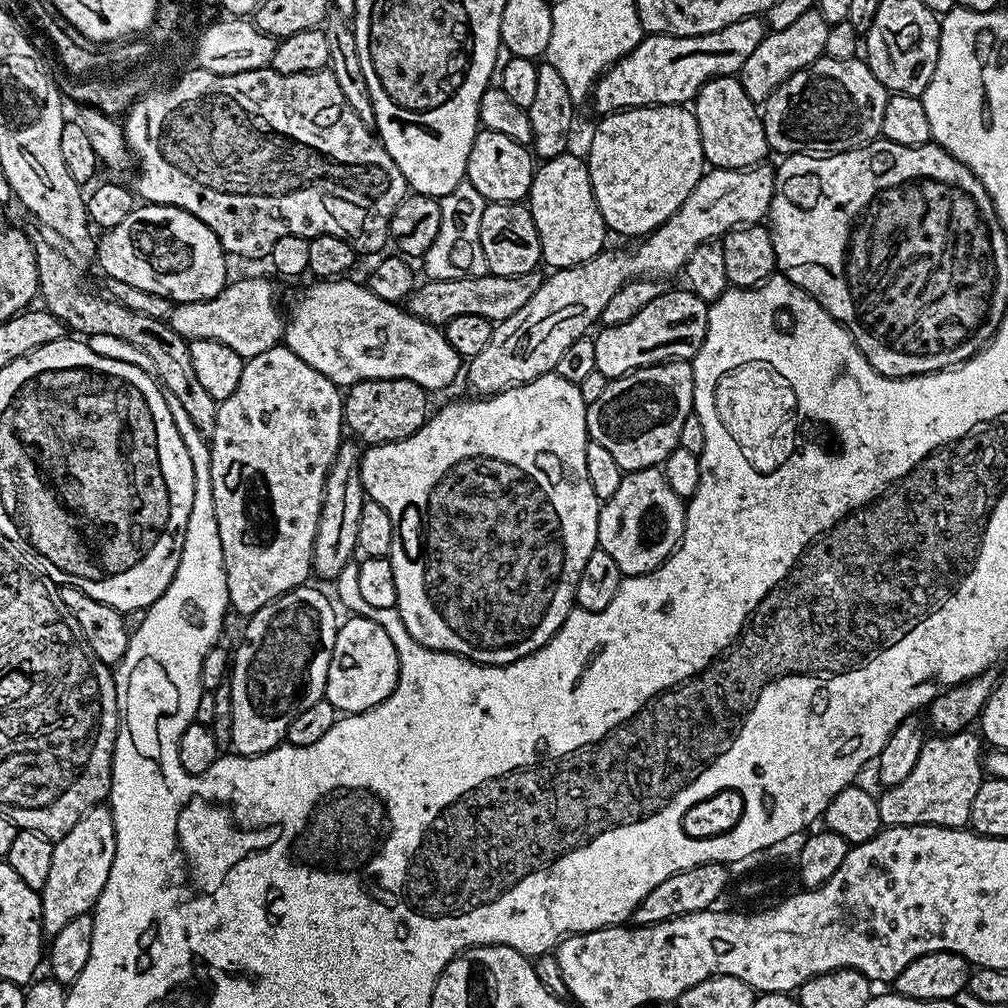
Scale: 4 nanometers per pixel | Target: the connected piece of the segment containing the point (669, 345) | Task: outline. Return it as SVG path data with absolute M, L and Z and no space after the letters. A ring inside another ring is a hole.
M665 290L658 298L642 306L630 322L622 322L622 326L601 327L600 333L594 336L596 371L606 374L609 381L651 364L665 364L668 360L691 362L706 338L708 305L709 301L687 290Z

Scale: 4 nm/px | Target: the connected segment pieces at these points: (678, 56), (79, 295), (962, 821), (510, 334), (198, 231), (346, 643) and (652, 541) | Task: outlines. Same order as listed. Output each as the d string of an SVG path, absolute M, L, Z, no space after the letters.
M747 16L720 32L701 36L645 35L634 50L627 52L596 81L590 104L600 114L625 112L627 108L651 108L653 104L687 105L695 101L707 80L715 76L736 76L764 35L766 24L760 16Z
M36 244L36 265L38 266L38 282L40 283L39 299L44 299L43 307L54 318L58 318L65 329L74 331L81 337L110 334L110 338L122 338L122 342L130 342L130 346L138 346L150 362L154 362L154 373L162 385L163 391L171 399L177 400L198 426L198 430L210 438L216 425L216 406L218 401L210 398L210 393L202 387L202 382L194 375L194 361L190 358L190 343L172 328L171 323L150 318L150 314L138 314L138 310L126 310L118 302L109 300L103 294L95 296L92 292L80 288L84 276L67 251L59 252L52 244Z
M972 730L936 734L925 739L918 762L914 762L914 770L910 770L909 776L879 793L881 825L889 828L919 824L939 828L965 827L974 794L978 794L978 786L986 779L980 744L981 737Z
M757 166L754 168L712 168L705 171L703 178L690 190L686 202L678 206L675 214L667 220L660 228L649 232L647 236L639 241L636 253L611 252L605 250L599 252L594 258L582 262L578 266L569 268L557 268L551 273L552 277L545 279L540 289L518 310L518 314L510 314L510 318L499 321L493 327L490 334L490 342L477 356L471 357L466 364L466 376L468 372L468 384L473 388L475 395L480 398L496 396L499 392L505 392L511 388L517 388L523 384L534 382L534 378L549 375L555 369L558 358L562 358L573 342L578 338L589 335L588 327L599 321L602 309L606 302L610 302L611 296L633 278L669 278L683 269L684 263L698 250L698 246L709 242L716 242L723 238L734 228L747 226L749 224L761 223L767 217L768 207L772 205L772 190L774 187L774 172L768 166Z
M141 203L116 228L107 229L99 237L95 259L100 259L100 268L109 280L130 282L130 286L138 286L138 290L150 290L150 294L162 294L162 298L176 304L189 304L199 300L209 300L217 296L225 284L229 283L229 257L218 242L214 230L206 226L194 214L181 208L165 204Z
M349 616L345 624L343 621L337 627L324 691L326 699L340 714L368 712L378 706L396 688L400 673L398 654L390 634L386 634L378 622L368 620L365 616Z
M659 467L629 472L622 478L614 498L603 501L598 518L598 547L614 558L621 577L645 576L662 566L676 551L684 533L686 504L666 482Z

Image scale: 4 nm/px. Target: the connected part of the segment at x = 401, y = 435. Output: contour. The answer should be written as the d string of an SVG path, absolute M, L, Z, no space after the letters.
M363 380L351 385L344 396L344 423L347 431L353 432L355 439L364 446L393 444L399 440L410 438L430 415L428 408L429 393L418 382L409 380Z

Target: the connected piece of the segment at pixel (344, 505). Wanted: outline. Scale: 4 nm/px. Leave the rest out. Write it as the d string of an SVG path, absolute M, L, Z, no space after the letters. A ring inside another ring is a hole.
M341 443L324 483L324 501L312 551L312 571L317 577L320 575L324 580L332 580L335 576L342 575L352 552L354 556L357 551L358 517L362 515L366 493L360 477L362 448L359 443L351 443Z

